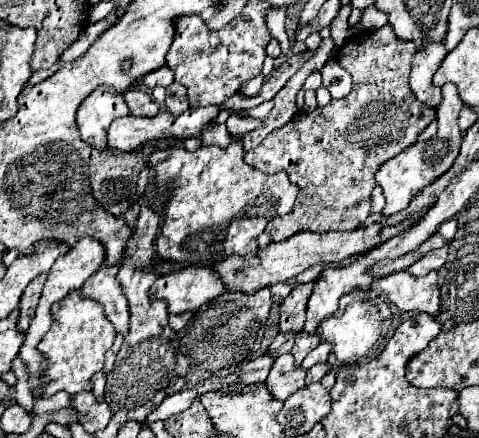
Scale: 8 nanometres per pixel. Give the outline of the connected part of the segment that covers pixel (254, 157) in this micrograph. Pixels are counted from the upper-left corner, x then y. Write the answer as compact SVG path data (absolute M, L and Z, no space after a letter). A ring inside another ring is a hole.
M389 23L381 29L361 31L353 35L351 41L347 41L337 53L337 63L353 77L351 93L345 99L331 99L329 105L315 109L313 113L297 113L293 121L289 121L281 129L275 129L261 145L245 153L245 163L255 167L257 171L287 171L291 181L301 189L291 213L275 217L265 227L265 233L271 235L273 241L285 241L299 231L353 231L371 215L371 191L375 187L373 175L379 165L413 145L417 133L421 133L431 121L435 121L435 111L421 105L409 89L409 69L415 49L417 45L413 45L413 41L401 41L393 33L393 27ZM347 135L353 135L353 143L347 139Z

